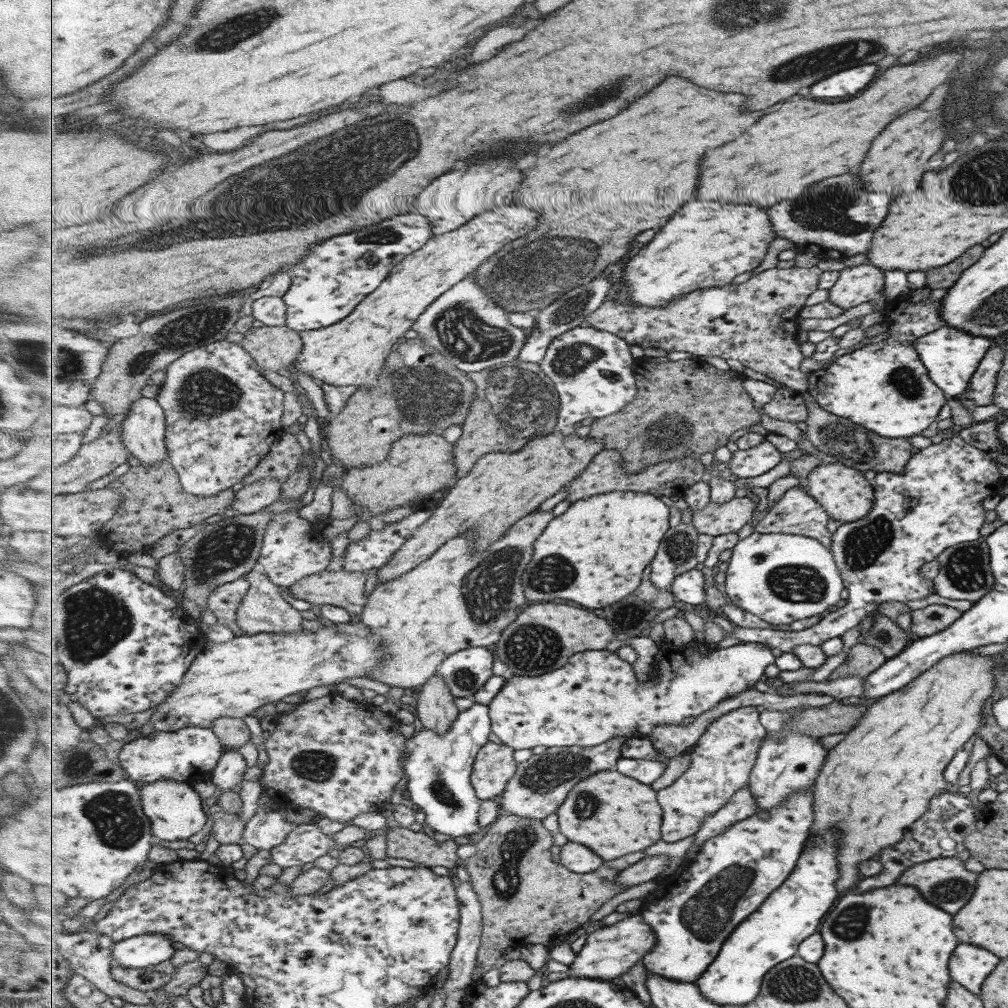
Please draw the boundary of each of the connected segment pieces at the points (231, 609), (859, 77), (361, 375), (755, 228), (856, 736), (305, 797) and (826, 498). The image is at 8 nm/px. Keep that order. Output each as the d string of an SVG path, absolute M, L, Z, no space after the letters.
M239 579L223 584L213 590L209 596L209 609L215 614L219 624L225 624L233 630L235 636L245 635L245 630L236 624L237 609L251 588L249 579Z
M875 64L855 66L853 70L843 70L841 74L833 74L817 82L817 86L809 86L809 96L823 98L823 100L853 96L871 82L873 74L875 74Z
M509 206L507 210L503 208L503 212L505 214L484 211L483 214L475 216L473 220L469 220L467 224L463 224L461 228L457 228L453 232L447 232L441 236L431 236L423 248L415 250L413 254L405 256L399 264L395 264L393 270L389 270L389 276L381 282L380 288L371 292L369 296L365 296L365 300L347 318L343 318L337 325L299 332L301 340L303 340L303 351L295 360L292 371L303 371L305 374L313 376L319 386L357 386L358 389L366 389L367 391L377 388L379 374L386 371L385 362L392 354L391 348L399 342L399 338L405 337L405 334L413 329L417 319L429 306L444 292L472 275L501 248L511 244L513 240L529 234L539 224L537 212L533 212L533 210L527 210L521 206Z
M689 202L671 218L671 222L667 222L665 230L658 230L657 236L629 259L621 273L621 282L627 286L625 290L631 302L637 302L639 306L667 306L697 289L719 288L731 284L737 276L755 270L765 260L769 244L777 237L771 216L763 208L721 202Z
M961 650L961 652L955 652L955 654L949 654L949 656L941 658L939 662L935 662L931 668L917 675L917 678L913 678L913 680L911 680L909 684L905 684L903 688L883 695L867 707L867 710L863 712L863 716L857 720L857 724L855 724L849 732L845 733L844 738L829 750L829 755L825 758L825 770L820 770L812 786L814 821L812 822L809 838L820 836L821 831L828 829L841 830L841 850L837 850L837 854L839 854L839 856L837 856L837 862L841 862L841 894L843 894L847 888L851 888L851 886L857 884L857 880L859 880L857 864L863 862L863 860L873 858L881 848L887 848L887 846L891 846L891 844L895 844L895 842L899 843L907 826L916 822L925 813L931 797L937 792L945 790L946 784L945 779L943 779L942 770L947 766L947 763L957 750L962 748L963 743L972 734L975 735L981 727L981 708L983 708L983 701L989 697L989 693L991 693L991 689L993 689L993 674L991 674L991 671L993 671L993 668L997 665L999 665L998 657L969 653L969 650Z
M334 692L332 694L325 695L317 699L312 699L311 701L305 701L304 703L297 704L296 707L290 709L289 712L278 715L275 718L275 729L266 739L265 750L268 754L268 763L263 768L263 773L261 774L261 779L263 780L264 786L267 788L268 794L273 798L273 801L280 804L283 807L290 807L292 809L310 809L314 811L319 816L327 817L332 821L337 821L339 823L347 823L347 821L365 814L367 812L380 812L385 804L389 803L391 796L393 796L393 788L403 780L405 776L405 770L401 766L401 752L407 744L407 739L401 734L401 726L399 723L386 712L383 712L378 706L373 704L368 705L365 702L347 700L339 693Z
M840 463L819 464L807 476L807 492L820 503L829 518L836 522L854 522L863 518L873 506L873 488L865 482L865 478L853 468Z

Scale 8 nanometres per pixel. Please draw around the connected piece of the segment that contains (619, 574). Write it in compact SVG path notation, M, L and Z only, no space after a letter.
M617 491L575 502L563 516L553 518L549 530L537 540L537 554L525 570L524 590L529 594L529 604L535 600L571 600L585 608L608 608L621 602L627 594L640 588L645 568L651 566L661 541L671 528L669 518L669 506L653 494Z

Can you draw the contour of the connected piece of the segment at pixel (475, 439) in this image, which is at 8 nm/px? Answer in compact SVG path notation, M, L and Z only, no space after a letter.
M519 358L509 366L469 373L469 377L476 382L477 398L462 426L462 435L455 442L457 474L454 481L471 473L486 454L519 452L535 438L559 431L559 392L540 364L522 362Z

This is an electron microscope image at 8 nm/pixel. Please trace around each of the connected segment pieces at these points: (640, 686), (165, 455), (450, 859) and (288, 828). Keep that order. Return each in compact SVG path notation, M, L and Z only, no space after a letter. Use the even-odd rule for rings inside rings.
M666 640L662 641L659 645L657 653L653 656L653 660L650 663L650 670L648 672L648 679L646 682L639 682L631 664L626 660L621 660L617 655L617 651L611 651L607 649L603 650L588 650L582 653L574 654L570 659L567 665L561 667L560 669L551 671L550 673L542 674L541 676L532 676L532 675L507 675L507 684L503 685L501 692L495 696L493 702L489 705L490 714L492 717L492 732L501 740L501 742L513 747L515 750L523 750L526 748L535 748L535 746L545 746L547 748L551 747L566 747L566 746L599 746L600 744L605 744L605 742L612 741L613 738L617 737L642 737L647 738L655 726L659 724L682 724L685 720L692 718L696 721L701 714L709 712L709 710L715 708L717 705L720 705L721 702L725 702L728 697L735 696L735 694L741 694L749 688L753 688L765 674L767 666L771 664L776 664L777 655L773 655L771 652L771 646L766 645L765 643L739 643L738 645L732 645L724 649L715 648L709 655L707 653L703 654L699 651L699 646L702 640L693 640L691 642L676 645L673 642L667 642ZM655 674L660 675L660 681L653 679Z
M141 398L132 405L131 412L122 425L123 442L129 448L132 456L140 461L143 467L153 467L161 465L163 460L169 459L169 449L167 449L167 415L165 409L153 398Z
M394 824L385 835L387 857L405 858L421 867L442 866L450 872L460 864L457 856L460 842L457 840L452 839L439 845L435 838L429 838L425 832L413 832Z
M259 807L257 812L247 820L243 843L254 848L271 851L284 844L296 824L285 820L283 810L277 811Z

